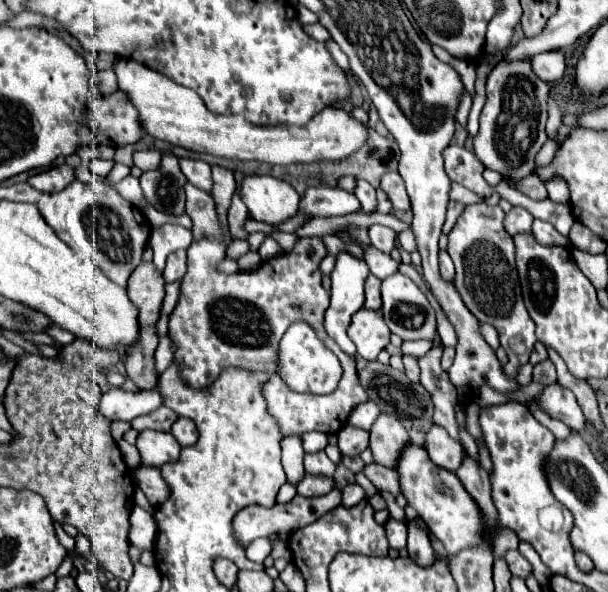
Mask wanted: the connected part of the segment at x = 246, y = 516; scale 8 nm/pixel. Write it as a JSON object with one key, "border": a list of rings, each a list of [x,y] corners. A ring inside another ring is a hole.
{"border":[[[332,488],[332,492],[328,492],[324,496],[312,496],[312,498],[294,496],[288,504],[274,504],[272,508],[246,506],[232,520],[234,538],[238,540],[238,544],[242,548],[248,548],[248,544],[256,538],[262,538],[262,536],[268,536],[274,532],[276,534],[288,534],[288,532],[294,532],[296,528],[304,528],[304,526],[312,524],[312,520],[318,520],[320,516],[324,516],[324,512],[330,512],[332,508],[336,508],[336,504],[340,504],[340,490],[338,488]]]}

